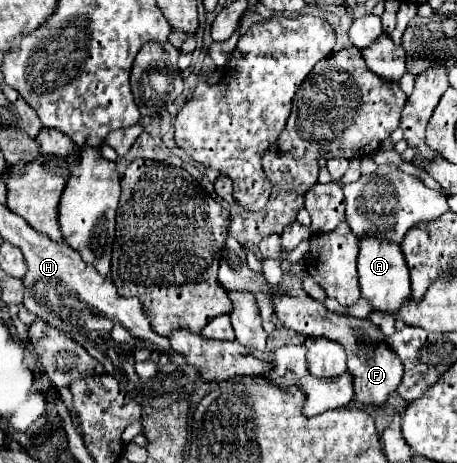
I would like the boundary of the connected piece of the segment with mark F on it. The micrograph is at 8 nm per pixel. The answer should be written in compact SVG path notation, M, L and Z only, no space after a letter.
M284 276L284 288L288 288L286 294L282 294L282 296L272 294L274 310L276 310L278 318L282 320L282 324L288 330L308 334L308 336L324 336L324 338L330 338L330 340L338 342L340 346L344 346L344 350L348 354L348 372L354 378L354 400L362 402L362 404L382 406L388 400L388 396L400 386L404 366L398 360L398 356L384 342L380 342L380 336L382 336L380 330L370 320L346 318L340 314L330 316L328 310L324 308L324 304L312 300L304 290L298 290L292 296L292 278L290 276Z

